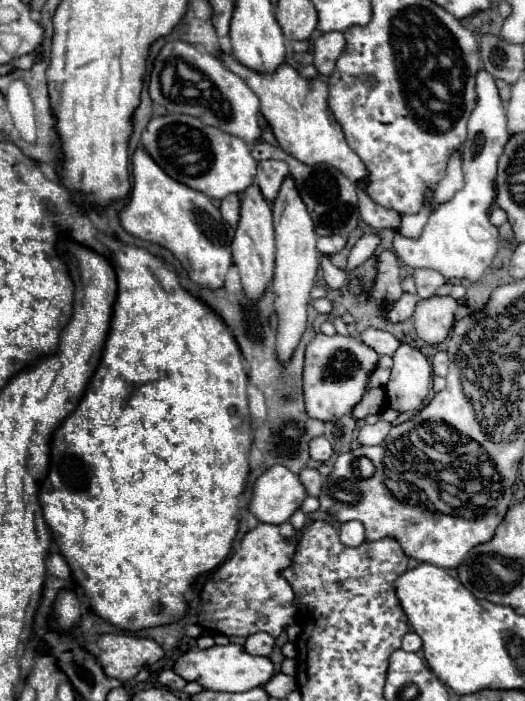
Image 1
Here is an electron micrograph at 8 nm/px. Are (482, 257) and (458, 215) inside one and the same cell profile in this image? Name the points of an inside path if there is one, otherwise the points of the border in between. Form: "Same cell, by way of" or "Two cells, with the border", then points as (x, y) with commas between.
Same cell, by way of (467, 241)

